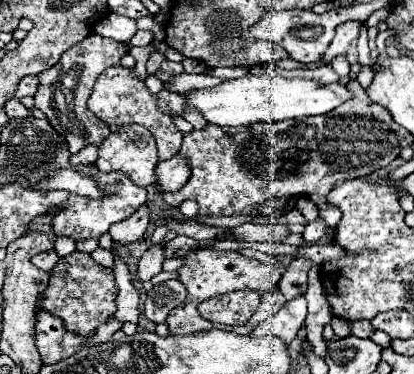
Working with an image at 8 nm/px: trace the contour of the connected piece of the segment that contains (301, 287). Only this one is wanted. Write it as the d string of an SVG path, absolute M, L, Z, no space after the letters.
M294 255L292 263L286 267L280 279L280 293L286 297L286 301L304 295L308 289L308 271L314 265L312 259L306 259L302 255Z

